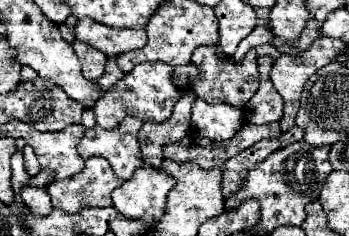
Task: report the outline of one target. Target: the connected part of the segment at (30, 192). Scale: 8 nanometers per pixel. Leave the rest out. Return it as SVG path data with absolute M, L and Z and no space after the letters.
M24 187L20 191L20 195L32 213L48 215L52 211L52 203L50 203L50 195L48 195L46 187Z

